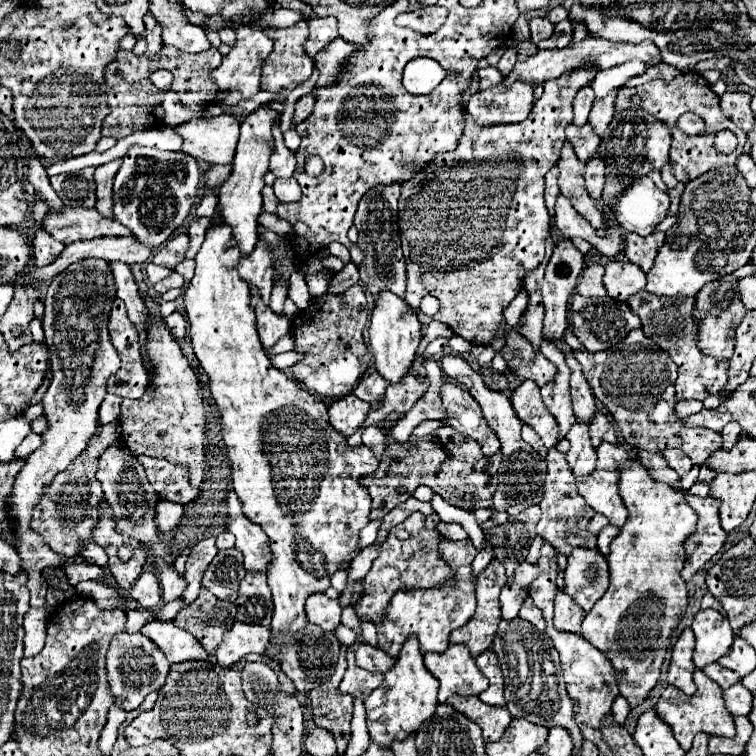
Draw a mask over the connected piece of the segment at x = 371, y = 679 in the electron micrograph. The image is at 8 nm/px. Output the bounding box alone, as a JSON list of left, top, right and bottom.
[339,650,383,700]

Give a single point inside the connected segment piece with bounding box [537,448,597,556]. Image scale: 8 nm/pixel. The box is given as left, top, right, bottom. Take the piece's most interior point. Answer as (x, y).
(565, 515)

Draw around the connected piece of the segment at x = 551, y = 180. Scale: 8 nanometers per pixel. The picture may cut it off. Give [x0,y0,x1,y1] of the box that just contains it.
[545,166,559,216]

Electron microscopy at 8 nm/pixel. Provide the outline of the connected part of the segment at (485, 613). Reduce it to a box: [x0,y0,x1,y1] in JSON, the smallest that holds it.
[449,560,507,656]

